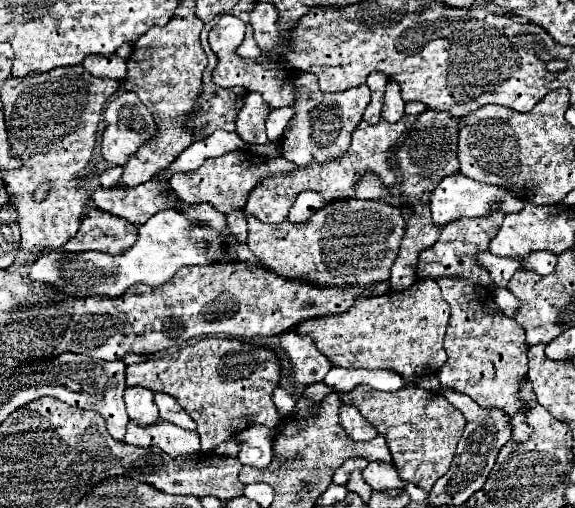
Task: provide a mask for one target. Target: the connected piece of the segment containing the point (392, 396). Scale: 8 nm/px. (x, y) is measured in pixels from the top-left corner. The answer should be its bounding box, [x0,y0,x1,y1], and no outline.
[342,384,466,492]

